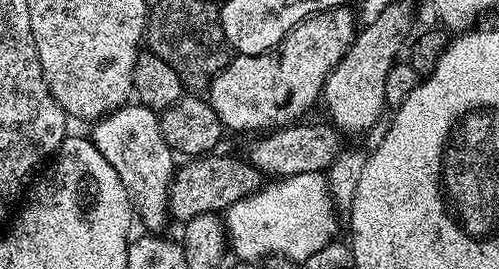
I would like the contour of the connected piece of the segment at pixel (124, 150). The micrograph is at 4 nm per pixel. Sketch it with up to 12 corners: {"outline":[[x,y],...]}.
{"outline":[[125,104],[90,137],[139,225],[170,222],[174,152],[160,114]]}

